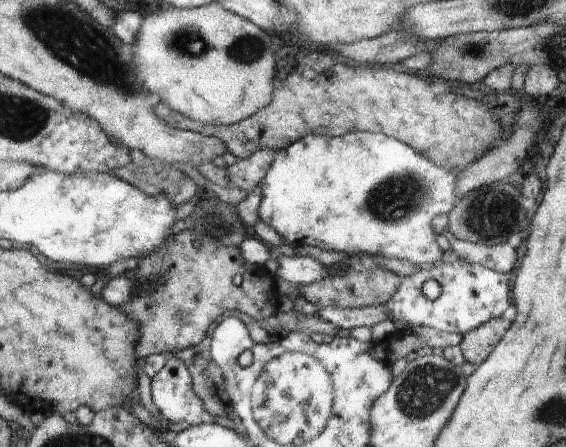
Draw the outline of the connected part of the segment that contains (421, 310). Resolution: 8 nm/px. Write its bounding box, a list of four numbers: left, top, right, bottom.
[383,259,511,335]

